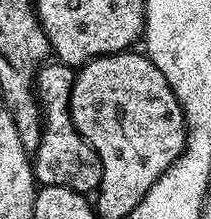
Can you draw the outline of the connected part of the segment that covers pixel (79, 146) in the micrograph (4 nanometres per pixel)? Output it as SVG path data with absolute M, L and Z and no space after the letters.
M50 61L36 76L36 98L42 109L40 145L32 153L34 178L44 187L67 187L83 193L97 192L102 180L102 162L88 141L70 120L70 87L74 84L71 68Z

